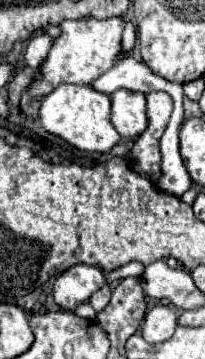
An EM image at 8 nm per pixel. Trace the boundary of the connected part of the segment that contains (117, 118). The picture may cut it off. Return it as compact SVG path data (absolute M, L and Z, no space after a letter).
M116 90L112 96L112 124L120 136L138 136L146 130L146 98L140 92Z

